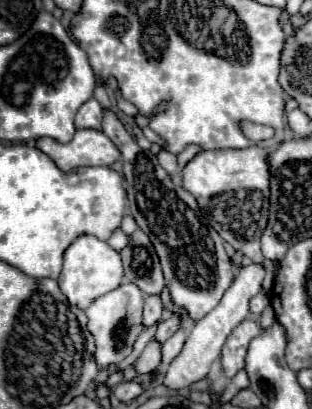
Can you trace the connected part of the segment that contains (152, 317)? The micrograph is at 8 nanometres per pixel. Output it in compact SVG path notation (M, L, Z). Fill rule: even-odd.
M147 295L145 297L145 311L143 311L143 325L151 327L153 323L157 323L163 315L163 303L159 295Z

